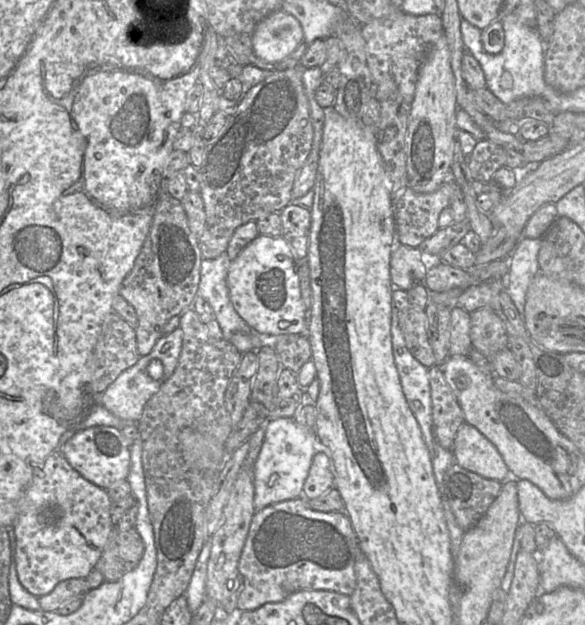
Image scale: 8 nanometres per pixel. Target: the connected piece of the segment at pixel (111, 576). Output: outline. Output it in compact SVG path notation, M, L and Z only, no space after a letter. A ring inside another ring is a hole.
M135 527L124 531L113 530L95 568L105 581L118 581L137 567L143 553L144 543Z

